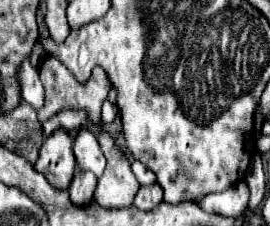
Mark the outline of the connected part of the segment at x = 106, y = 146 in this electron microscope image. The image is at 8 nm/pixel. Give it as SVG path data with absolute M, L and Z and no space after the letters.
M108 132L98 134L100 148L104 156L108 158L108 166L104 174L98 178L96 190L94 190L94 202L102 208L124 208L132 206L134 194L138 192L140 184L136 182L128 158L120 152L114 138Z

